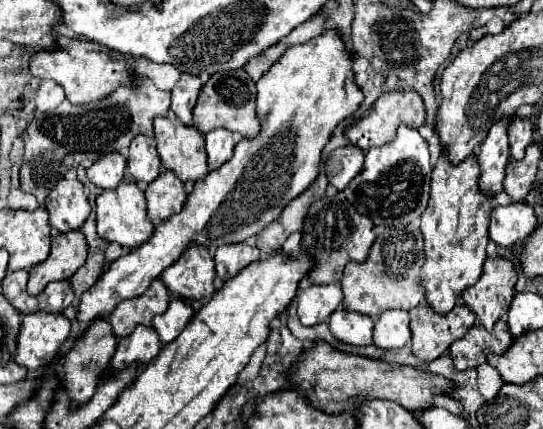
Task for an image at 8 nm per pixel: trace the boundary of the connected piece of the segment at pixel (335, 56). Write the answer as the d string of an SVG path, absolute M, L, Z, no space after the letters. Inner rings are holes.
M334 29L320 33L304 45L288 47L282 57L268 69L268 73L264 73L256 81L256 111L262 125L260 133L252 139L238 141L232 159L226 161L226 165L222 165L220 169L210 171L204 179L200 179L194 185L194 191L188 195L182 211L162 221L144 245L110 263L108 271L96 281L96 285L82 295L82 303L78 307L78 321L82 325L82 331L96 317L104 317L104 313L110 313L120 301L142 295L148 289L150 281L156 279L170 263L174 263L174 259L178 259L190 243L198 243L204 247L242 243L248 237L258 235L268 223L276 221L284 207L306 187L310 187L310 183L318 177L322 149L328 143L334 127L342 119L352 115L364 99L360 87L354 83L352 63L354 55L346 49L340 33Z

